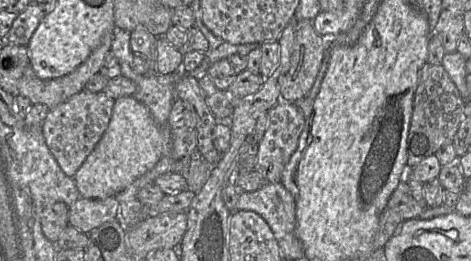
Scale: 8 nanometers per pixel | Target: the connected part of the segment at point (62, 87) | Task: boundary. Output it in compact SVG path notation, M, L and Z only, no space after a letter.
M113 32L107 33L100 45L89 55L89 57L73 72L65 76L59 78L41 79L35 74L35 71L29 64L25 68L20 79L18 93L24 97L27 97L32 104L43 104L49 109L55 108L85 89L85 86L90 78L96 73L99 73L106 54L109 52L109 50L111 50L113 36Z

